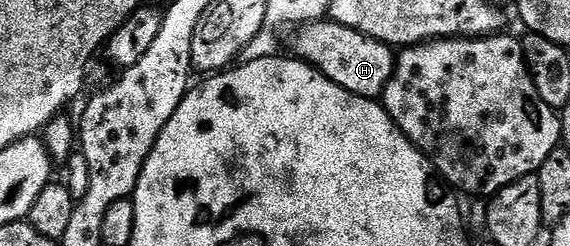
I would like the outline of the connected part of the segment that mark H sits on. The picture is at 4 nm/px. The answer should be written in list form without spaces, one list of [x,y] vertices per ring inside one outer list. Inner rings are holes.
[[[333,21],[305,23],[293,32],[290,47],[297,58],[309,63],[325,79],[348,89],[348,93],[377,100],[385,91],[394,72],[395,52],[389,43],[381,43],[356,29],[348,29]]]

